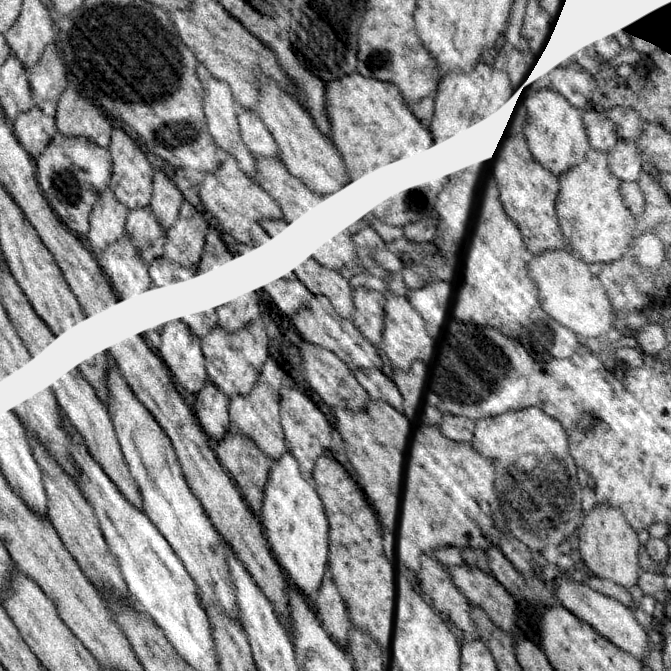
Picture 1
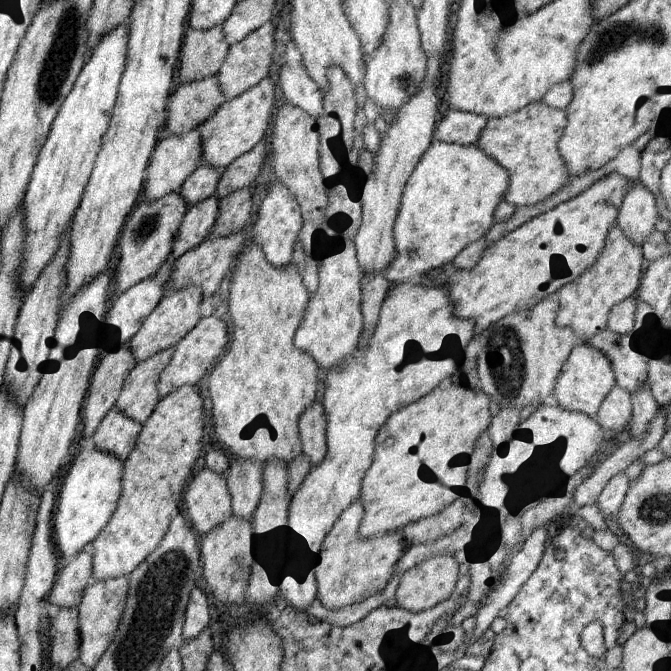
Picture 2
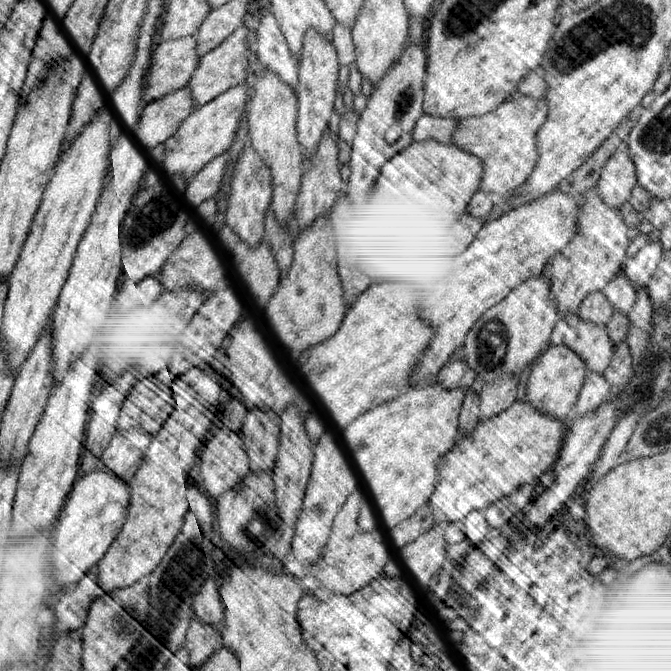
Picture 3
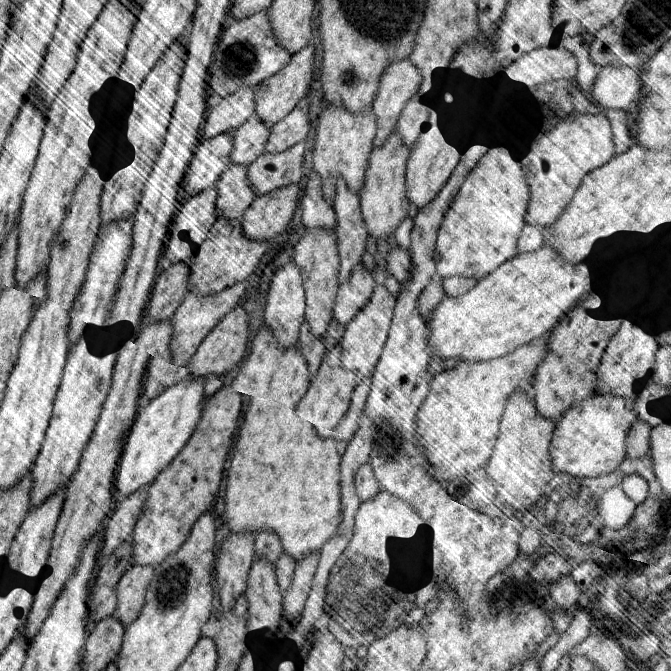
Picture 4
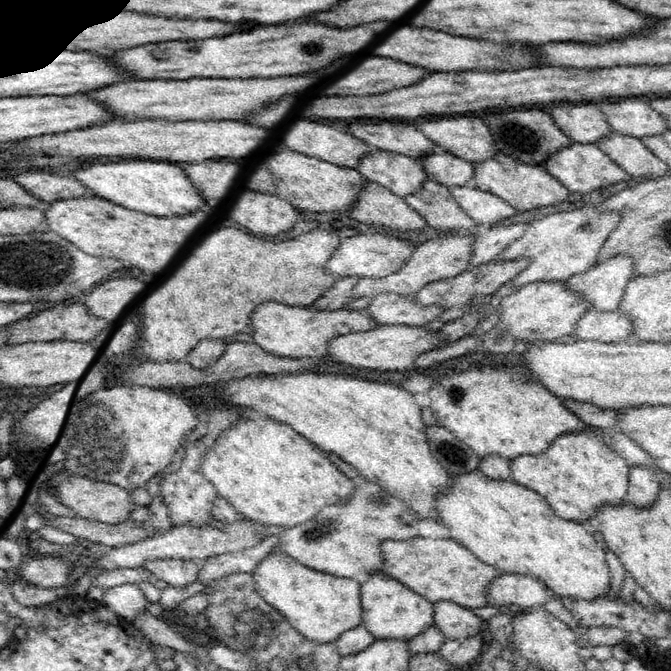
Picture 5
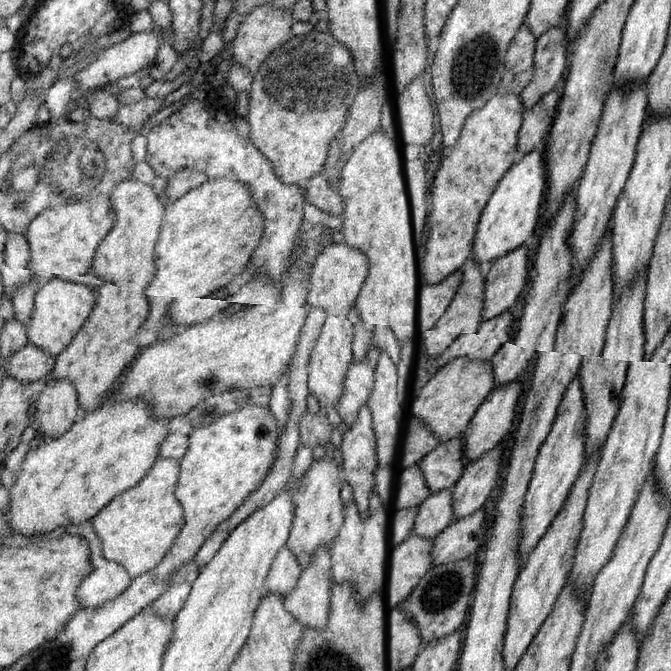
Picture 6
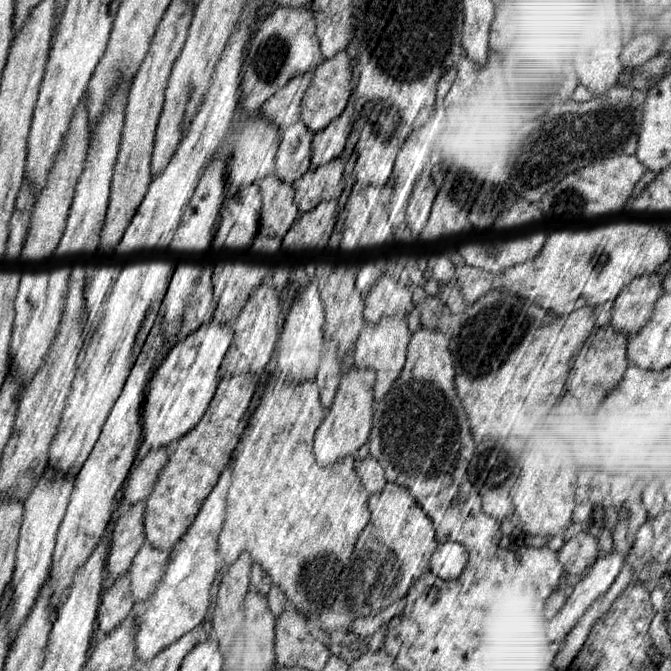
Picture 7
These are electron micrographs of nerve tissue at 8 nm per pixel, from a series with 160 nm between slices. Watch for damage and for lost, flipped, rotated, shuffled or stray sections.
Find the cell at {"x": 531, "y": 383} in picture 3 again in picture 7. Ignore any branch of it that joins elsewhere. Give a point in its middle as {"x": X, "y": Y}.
{"x": 667, "y": 339}

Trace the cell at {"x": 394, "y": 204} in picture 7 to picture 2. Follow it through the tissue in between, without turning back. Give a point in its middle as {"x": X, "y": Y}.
{"x": 368, "y": 10}

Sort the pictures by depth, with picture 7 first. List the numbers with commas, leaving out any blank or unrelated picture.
7, 1, 4, 6, 5, 2, 3

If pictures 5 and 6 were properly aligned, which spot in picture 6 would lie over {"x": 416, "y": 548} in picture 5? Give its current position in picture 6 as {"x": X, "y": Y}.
{"x": 125, "y": 351}

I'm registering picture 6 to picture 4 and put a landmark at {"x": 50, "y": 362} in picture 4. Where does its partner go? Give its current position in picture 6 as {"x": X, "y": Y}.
{"x": 609, "y": 298}

